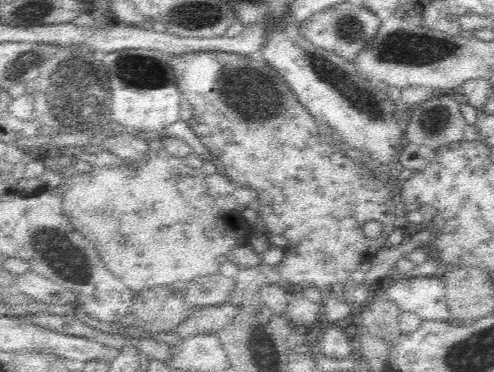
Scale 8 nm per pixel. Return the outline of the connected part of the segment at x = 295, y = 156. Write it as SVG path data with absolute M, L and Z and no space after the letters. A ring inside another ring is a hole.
M192 51L166 56L185 104L194 111L190 120L192 131L238 188L247 187L256 192L259 225L288 240L284 258L274 265L283 282L307 289L319 288L328 295L349 283L352 273L363 263L372 261L396 229L393 221L402 210L398 198L390 194L384 182L347 157L348 150L324 137L320 124L259 52L240 55L227 51ZM366 221L380 221L383 225L377 238L364 235L362 227Z

